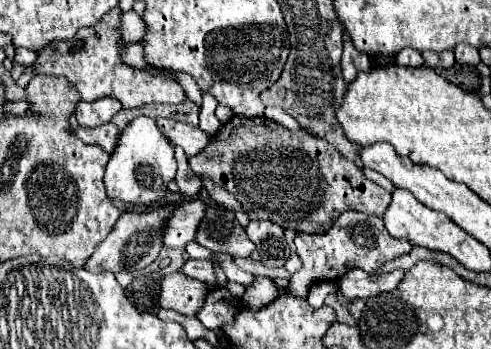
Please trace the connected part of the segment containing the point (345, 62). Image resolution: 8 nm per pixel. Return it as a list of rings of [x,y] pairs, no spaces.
[[[344,35],[344,53],[342,53],[342,73],[344,73],[344,79],[346,83],[350,83],[360,71],[368,71],[372,65],[370,65],[370,59],[366,53],[360,53],[354,45],[352,45],[352,39],[348,35]]]

